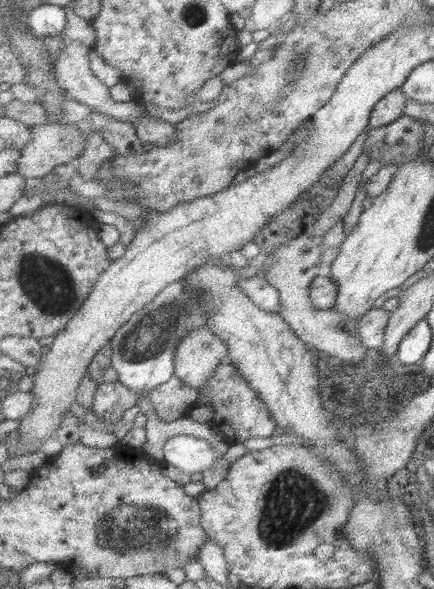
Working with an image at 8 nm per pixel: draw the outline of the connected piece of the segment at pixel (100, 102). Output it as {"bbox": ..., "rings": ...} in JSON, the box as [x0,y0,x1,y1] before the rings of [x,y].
{"bbox":[54,34,145,122],"rings":[[[65,34],[61,35],[65,39],[65,48],[61,50],[61,54],[59,54],[59,58],[56,60],[54,72],[60,88],[66,91],[68,98],[87,105],[98,113],[121,121],[135,122],[137,118],[145,114],[145,108],[139,106],[137,102],[117,102],[117,100],[114,100],[109,86],[105,86],[99,78],[95,78],[95,74],[91,70],[91,58],[89,58],[90,47],[77,42],[77,40],[69,40]]]}

